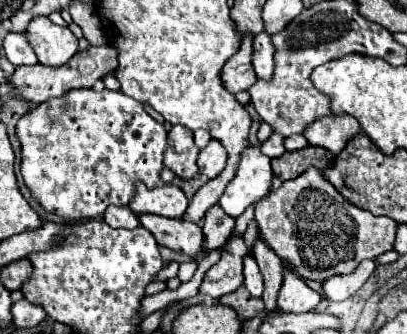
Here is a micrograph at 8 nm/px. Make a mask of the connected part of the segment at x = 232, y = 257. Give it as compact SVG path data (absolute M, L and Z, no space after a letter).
M229 237L223 245L221 259L207 271L199 293L219 299L227 293L237 291L243 285L243 259L247 255L251 255L251 249L245 245L243 237Z

